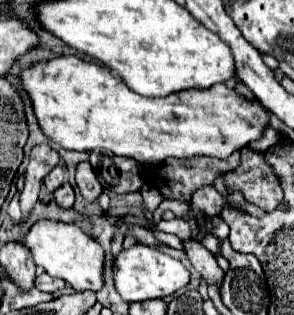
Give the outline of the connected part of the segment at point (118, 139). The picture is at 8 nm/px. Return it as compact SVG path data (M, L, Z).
M75 55L37 63L23 71L19 79L33 101L43 133L73 151L101 147L139 163L159 163L167 157L189 159L197 155L227 159L233 151L261 139L269 127L269 111L257 99L247 101L223 83L209 91L181 91L181 97L177 93L149 99L133 93L107 67L81 61Z

